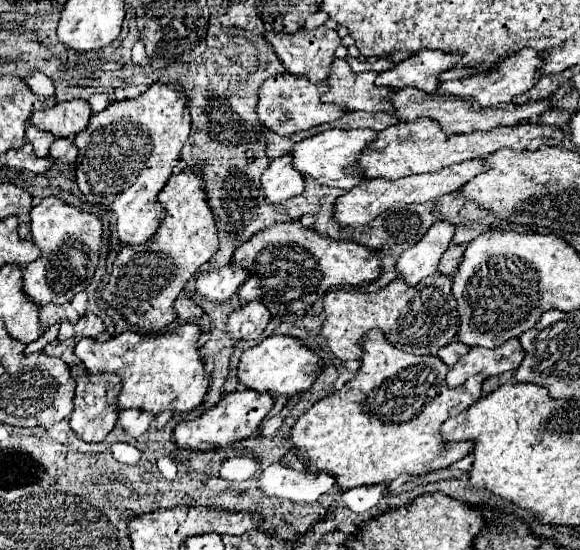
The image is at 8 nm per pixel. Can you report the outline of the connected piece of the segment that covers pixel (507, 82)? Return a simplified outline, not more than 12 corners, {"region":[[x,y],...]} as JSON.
{"region":[[532,48],[508,56],[488,76],[442,82],[438,96],[482,108],[510,102],[538,82]]}

